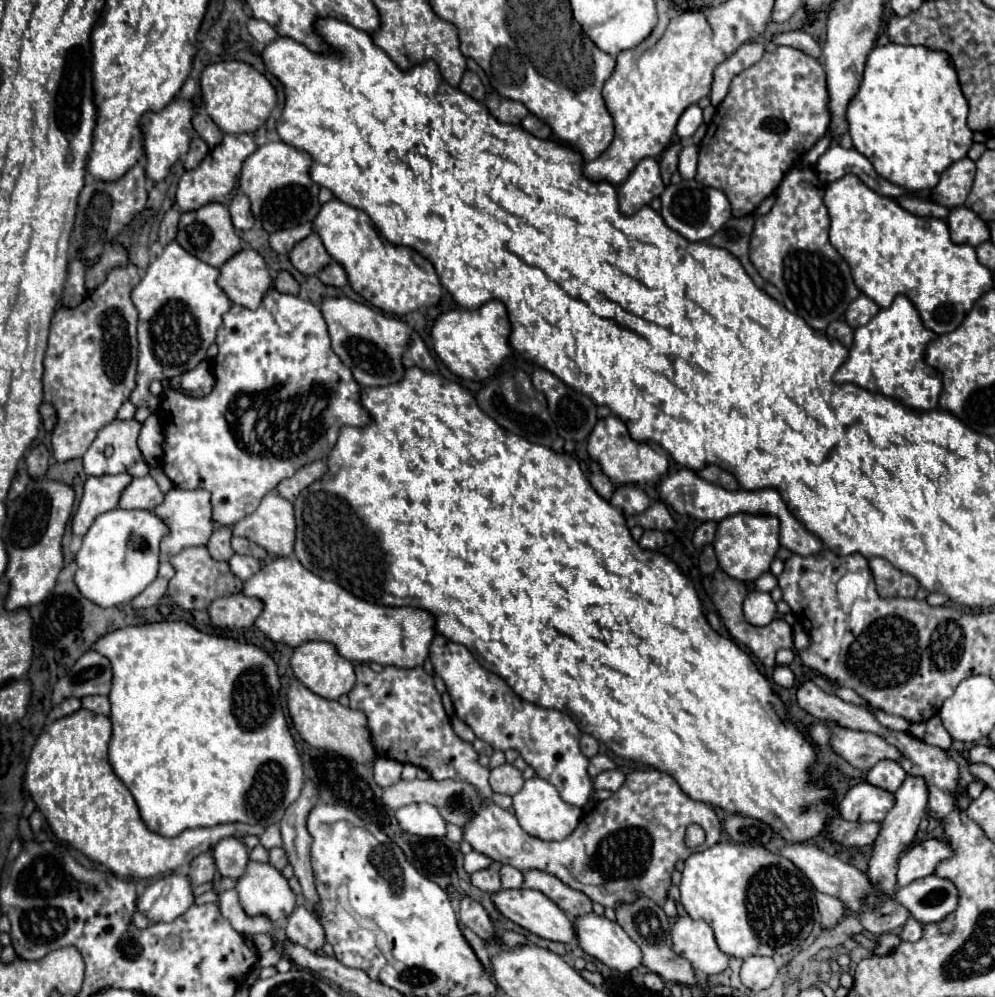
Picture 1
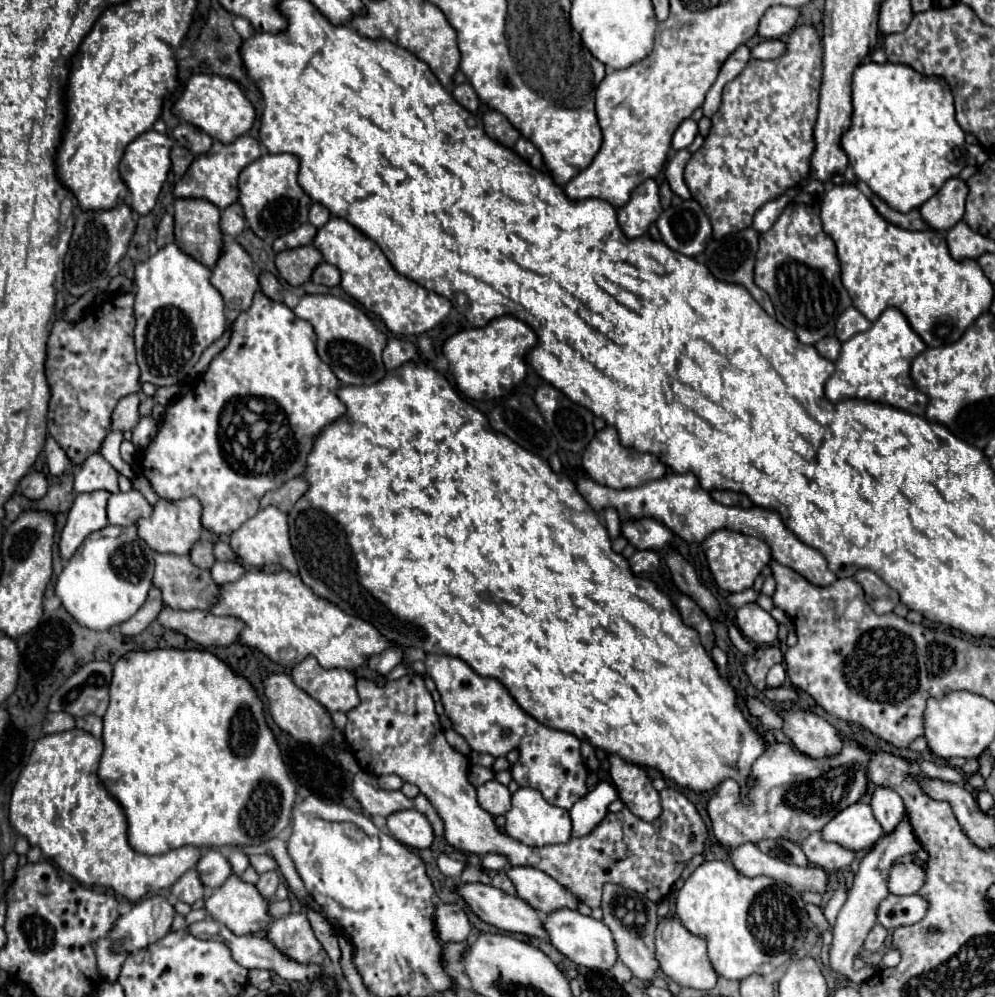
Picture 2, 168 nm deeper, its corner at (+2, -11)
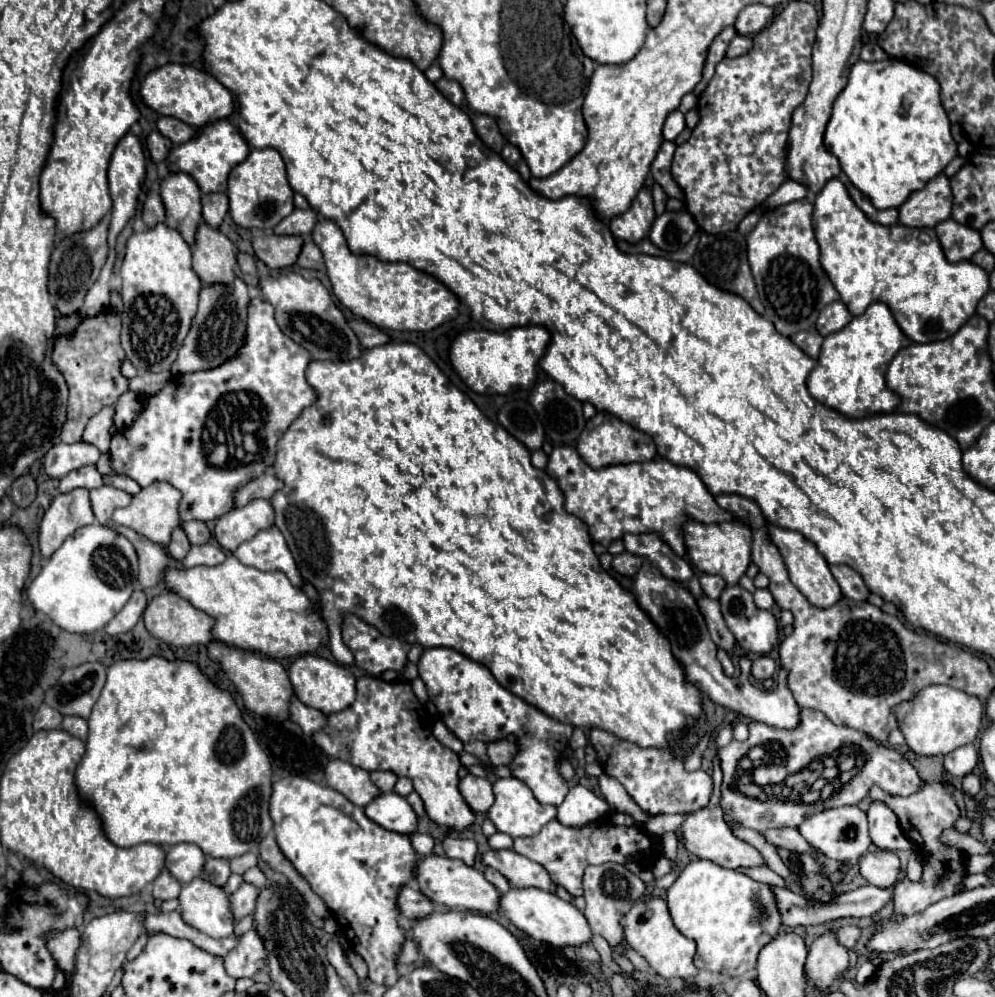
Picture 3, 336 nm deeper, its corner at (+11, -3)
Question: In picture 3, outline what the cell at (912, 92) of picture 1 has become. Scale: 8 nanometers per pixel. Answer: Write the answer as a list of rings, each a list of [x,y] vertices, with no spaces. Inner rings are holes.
[[[895,58],[881,62],[859,60],[851,68],[847,86],[833,104],[825,130],[825,148],[837,156],[841,170],[847,174],[851,184],[857,186],[877,210],[899,208],[911,192],[921,190],[957,156],[957,144],[951,136],[951,122],[939,96],[939,82],[931,74],[925,74],[923,70]]]

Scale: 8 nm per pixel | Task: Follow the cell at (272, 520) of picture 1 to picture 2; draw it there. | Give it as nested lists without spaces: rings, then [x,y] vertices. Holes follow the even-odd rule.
[[[274,506],[262,508],[254,518],[246,520],[238,530],[234,530],[232,538],[230,538],[230,546],[242,558],[242,564],[256,566],[256,568],[280,564],[286,570],[296,572],[296,560],[294,560],[292,546],[290,546],[290,536],[288,536],[288,516],[284,512],[280,512],[278,508],[274,508]]]

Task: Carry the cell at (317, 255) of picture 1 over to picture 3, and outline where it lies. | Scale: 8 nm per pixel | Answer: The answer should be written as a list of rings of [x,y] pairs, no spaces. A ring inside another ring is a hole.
[[[261,234],[253,238],[255,256],[265,262],[271,270],[287,268],[297,262],[303,240],[297,236],[277,236],[277,234]]]

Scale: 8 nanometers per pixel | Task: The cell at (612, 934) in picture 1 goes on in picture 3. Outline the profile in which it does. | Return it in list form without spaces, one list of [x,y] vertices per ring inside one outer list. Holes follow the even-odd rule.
[[[509,888],[509,892],[499,896],[499,912],[503,912],[509,918],[509,922],[517,926],[521,932],[529,934],[535,940],[549,942],[553,946],[579,946],[583,942],[589,942],[593,934],[581,910],[561,900],[553,892],[537,888],[521,888],[521,890]]]

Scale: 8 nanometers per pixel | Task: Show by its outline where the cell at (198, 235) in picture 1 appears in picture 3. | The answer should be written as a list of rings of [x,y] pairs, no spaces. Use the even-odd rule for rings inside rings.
[[[169,174],[161,180],[161,198],[167,210],[165,224],[175,228],[183,240],[193,246],[197,226],[201,224],[201,190],[189,174]]]

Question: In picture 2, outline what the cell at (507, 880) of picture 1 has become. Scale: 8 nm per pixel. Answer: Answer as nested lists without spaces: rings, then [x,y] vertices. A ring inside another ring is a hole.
[[[502,870],[502,872],[498,872],[496,876],[494,876],[494,880],[492,880],[492,886],[496,886],[496,888],[500,888],[500,890],[504,890],[506,894],[516,894],[516,890],[514,890],[514,884],[510,882],[510,878],[508,878],[508,874]]]

